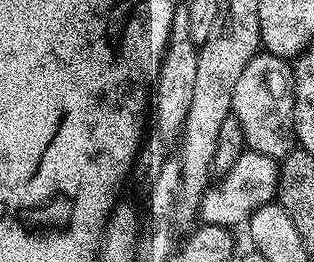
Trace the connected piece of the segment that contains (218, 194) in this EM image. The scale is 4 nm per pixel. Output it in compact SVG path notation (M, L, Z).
M246 150L234 162L230 174L219 177L204 192L201 198L198 216L206 224L223 224L225 226L243 225L252 212L276 200L276 187L280 184L280 166L266 154Z

